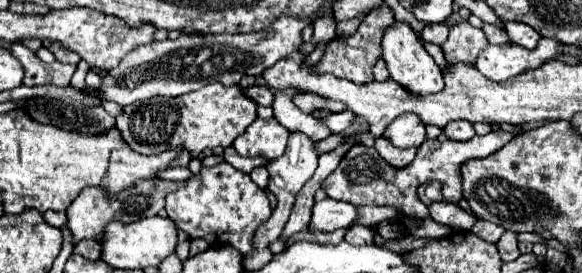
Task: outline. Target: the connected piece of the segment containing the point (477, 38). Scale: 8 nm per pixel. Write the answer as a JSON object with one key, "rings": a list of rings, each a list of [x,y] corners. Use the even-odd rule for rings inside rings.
{"rings":[[[459,21],[451,27],[449,39],[441,45],[447,63],[473,63],[481,49],[485,49],[487,37],[481,29],[469,25],[467,21]]]}

